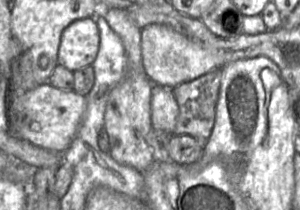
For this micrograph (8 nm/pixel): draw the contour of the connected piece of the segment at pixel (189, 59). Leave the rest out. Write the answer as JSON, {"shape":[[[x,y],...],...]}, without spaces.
{"shape":[[[151,24],[142,29],[141,51],[143,66],[151,82],[172,89],[224,67],[223,56],[212,55],[185,35],[163,24]]]}

